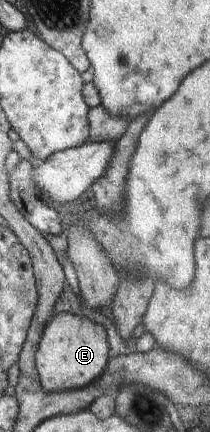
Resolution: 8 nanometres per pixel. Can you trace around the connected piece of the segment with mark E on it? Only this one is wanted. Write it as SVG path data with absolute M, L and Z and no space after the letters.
M64 312L49 318L35 354L35 363L44 390L54 393L81 389L96 381L109 361L106 360L106 335L104 327L92 323L84 316L77 317Z

